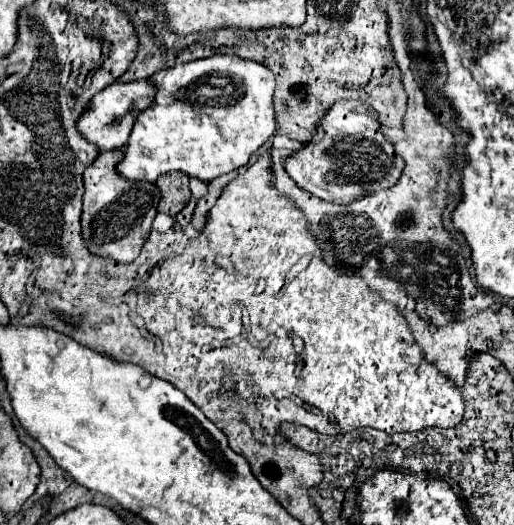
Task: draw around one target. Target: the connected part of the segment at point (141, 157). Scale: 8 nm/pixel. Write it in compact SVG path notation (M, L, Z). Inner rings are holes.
M213 55L193 63L161 69L151 75L151 81L157 95L151 105L137 115L129 141L121 147L123 157L115 165L115 171L125 179L155 183L157 177L165 173L181 171L189 177L197 177L209 183L219 175L243 167L253 151L257 151L275 133L277 125L273 119L271 103L275 79L273 73L261 63L241 59L237 55Z

